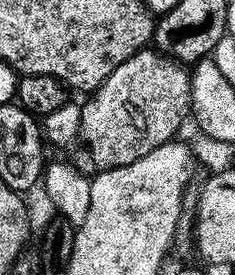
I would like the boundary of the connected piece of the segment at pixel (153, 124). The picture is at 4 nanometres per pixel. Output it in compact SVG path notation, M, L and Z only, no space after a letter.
M145 48L138 53L135 53L134 56L128 57L126 60L122 62L103 81L103 84L99 86L98 89L94 90L87 98L89 98L85 103L81 105L81 126L79 133L79 141L82 143L86 142L86 148L80 148L77 150L75 156L72 156L72 163L74 167L83 174L87 174L89 176L95 176L100 174L102 171L110 171L111 168L120 168L125 167L127 164L132 164L136 160L140 159L142 156L149 155L150 152L154 150L154 148L161 147L162 144L171 141L177 137L176 132L179 130L184 118L187 119L189 112L191 111L191 102L192 102L192 82L191 82L191 73L189 69L183 64L179 63L177 60L173 58L168 58L164 54L161 54L158 50L154 48Z

